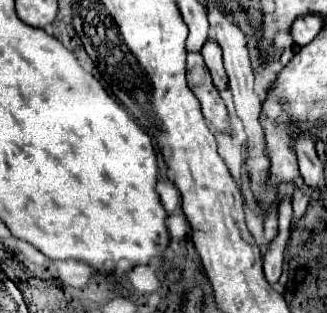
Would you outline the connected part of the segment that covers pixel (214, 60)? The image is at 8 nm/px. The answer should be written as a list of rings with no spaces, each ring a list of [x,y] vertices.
[[[208,38],[208,40],[204,42],[200,54],[202,54],[202,58],[204,58],[204,62],[206,62],[206,66],[208,66],[210,74],[212,74],[214,86],[216,86],[218,90],[222,90],[222,88],[226,86],[226,82],[228,82],[228,76],[226,76],[224,66],[222,66],[222,50],[220,50],[218,42],[212,40],[212,38]]]

